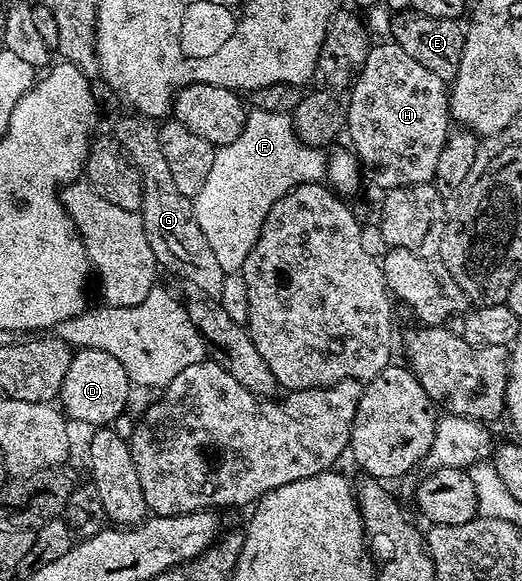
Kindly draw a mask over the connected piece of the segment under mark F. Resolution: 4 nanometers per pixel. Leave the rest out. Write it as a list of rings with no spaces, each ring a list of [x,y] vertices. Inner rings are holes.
[[[267,109],[252,110],[248,114],[241,137],[216,150],[213,169],[205,185],[193,196],[197,221],[207,240],[213,245],[213,253],[219,255],[224,272],[231,273],[246,264],[259,234],[263,231],[267,214],[271,212],[276,201],[286,197],[294,187],[320,182],[328,174],[328,162],[328,156],[320,148],[311,147],[299,139],[292,118],[281,119],[280,114],[272,114]]]

